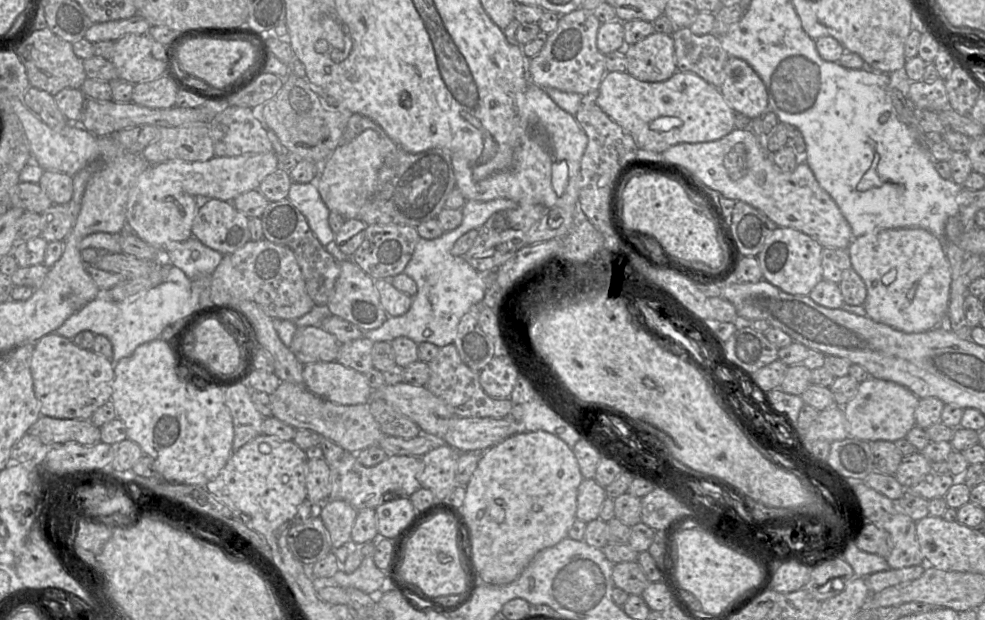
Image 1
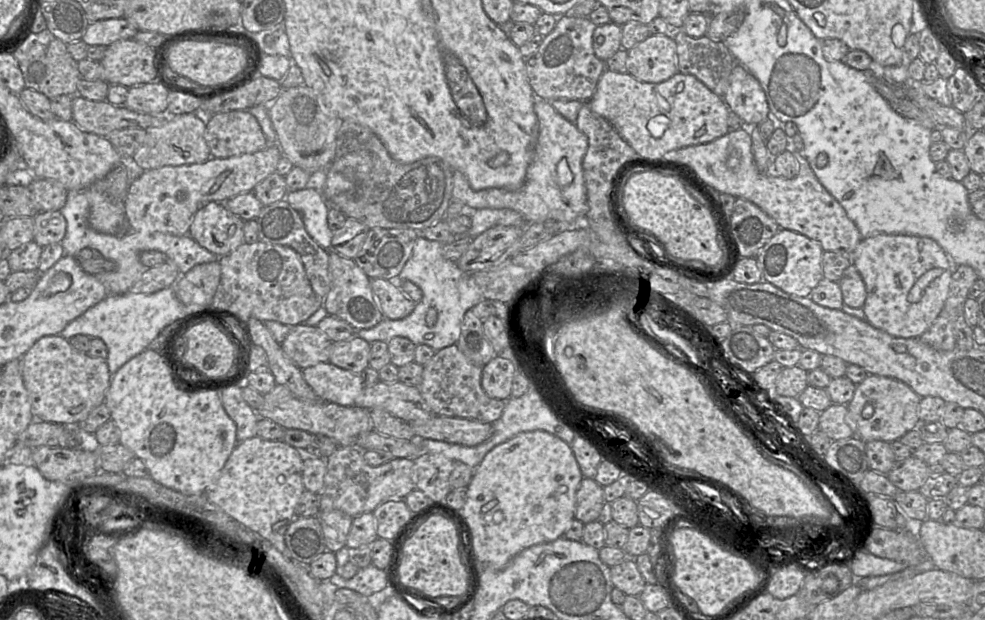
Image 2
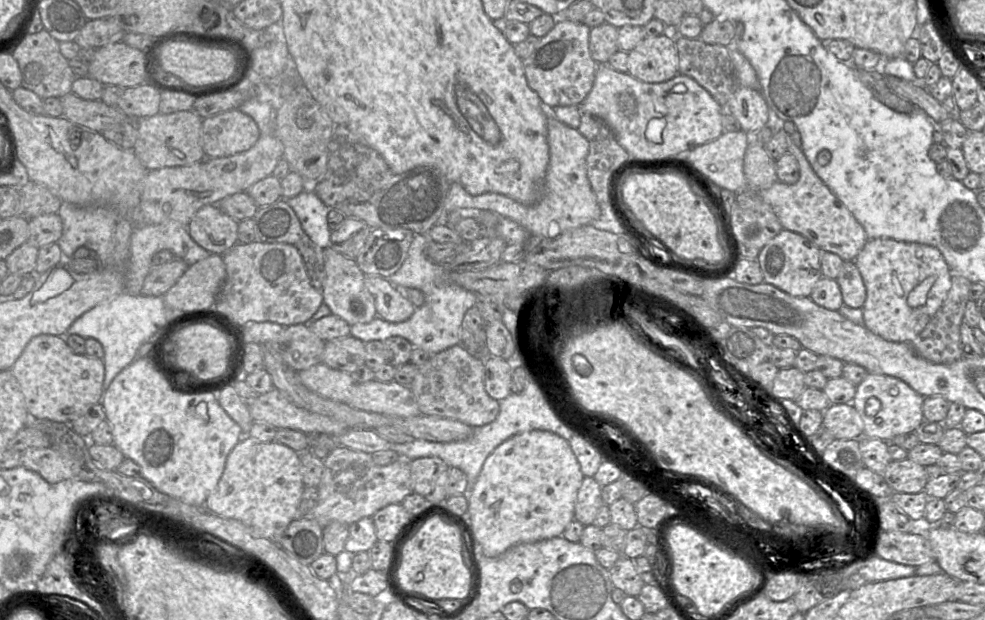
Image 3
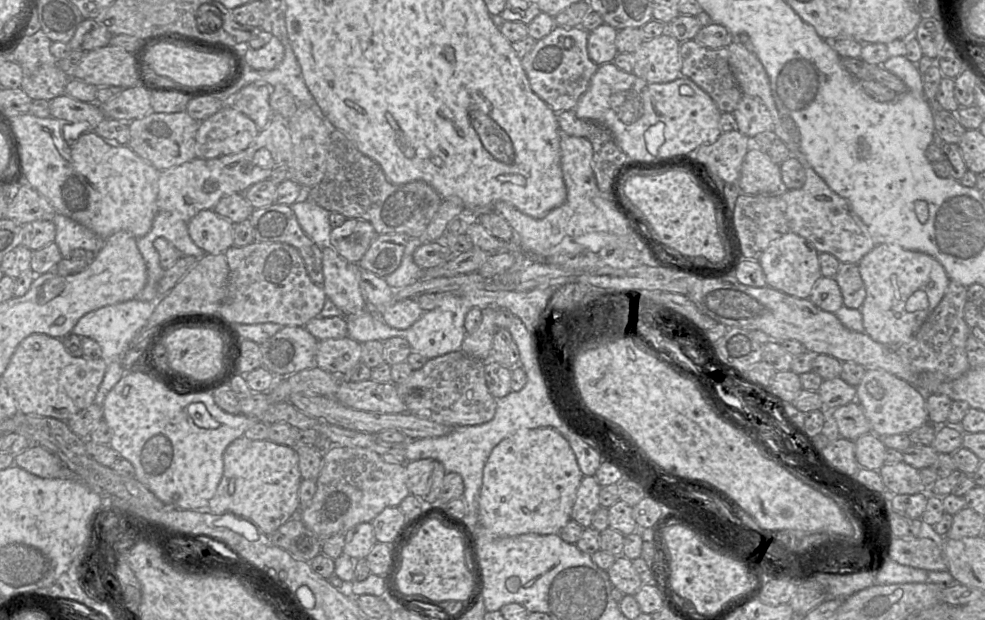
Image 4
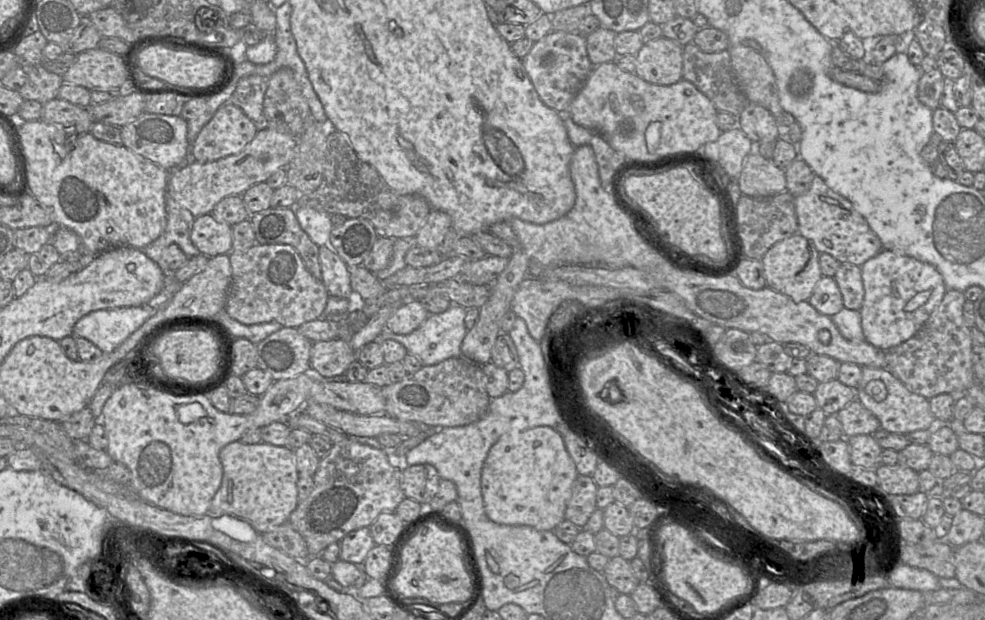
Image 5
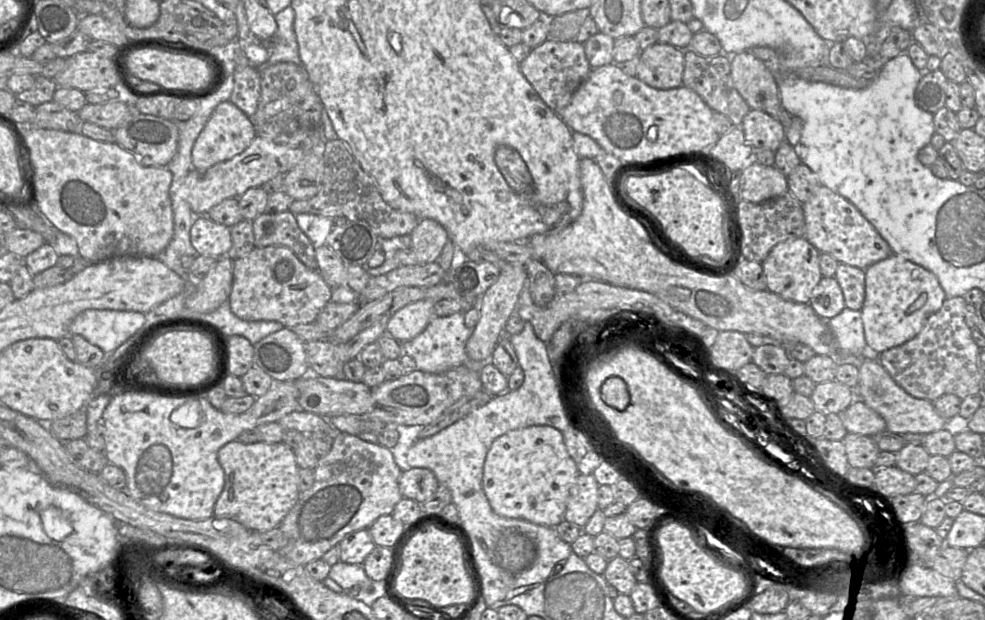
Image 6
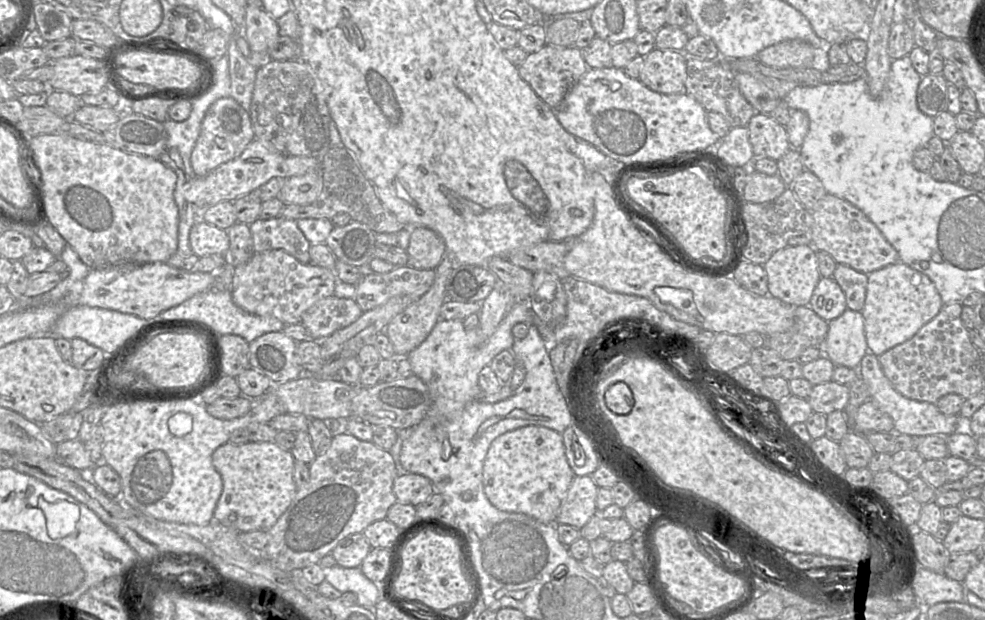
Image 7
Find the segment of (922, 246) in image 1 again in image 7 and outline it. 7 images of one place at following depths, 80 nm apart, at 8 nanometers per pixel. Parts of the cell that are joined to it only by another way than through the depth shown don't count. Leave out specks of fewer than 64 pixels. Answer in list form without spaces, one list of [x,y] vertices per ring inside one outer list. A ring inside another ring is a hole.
[[[900,261],[871,272],[868,274],[866,299],[861,311],[868,352],[879,357],[911,339],[940,312],[943,305],[930,278]]]

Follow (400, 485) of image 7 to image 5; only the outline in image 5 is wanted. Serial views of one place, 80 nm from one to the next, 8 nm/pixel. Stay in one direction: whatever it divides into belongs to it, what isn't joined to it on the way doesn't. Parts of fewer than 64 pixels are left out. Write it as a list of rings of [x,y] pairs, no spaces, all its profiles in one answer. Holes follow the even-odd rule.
[[[431,464],[408,466],[401,473],[401,487],[406,498],[423,506],[429,504],[438,491],[441,477]]]

